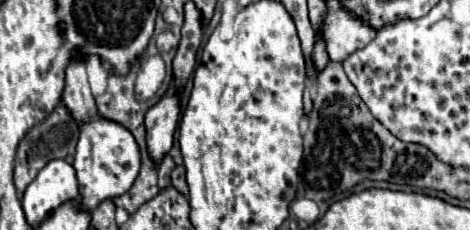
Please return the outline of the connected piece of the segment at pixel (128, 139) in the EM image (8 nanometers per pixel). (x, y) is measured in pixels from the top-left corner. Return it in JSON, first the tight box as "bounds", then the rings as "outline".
{"bounds":[63,49,141,211],"outline":[[[75,49],[75,55],[69,59],[67,69],[65,69],[63,103],[71,109],[71,113],[75,113],[75,119],[81,123],[81,135],[79,135],[77,153],[73,161],[73,169],[75,169],[79,189],[81,189],[79,209],[93,211],[99,203],[107,199],[115,199],[131,189],[139,173],[139,163],[141,163],[139,147],[133,135],[127,129],[123,129],[123,125],[115,125],[113,121],[103,121],[95,113],[95,99],[87,83],[85,59],[79,55],[79,49]]]}

